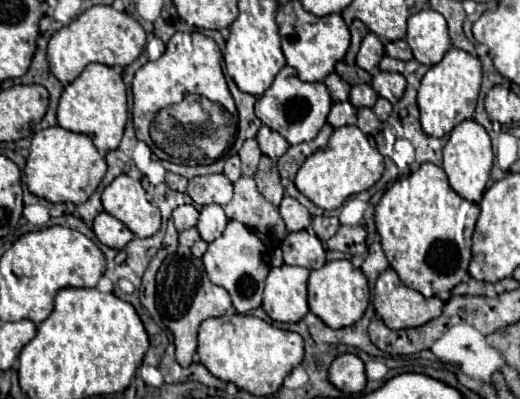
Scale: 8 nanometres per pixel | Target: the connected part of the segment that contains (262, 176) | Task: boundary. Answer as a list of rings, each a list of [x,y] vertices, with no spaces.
[[[267,155],[261,157],[259,169],[257,169],[257,173],[255,173],[255,183],[257,183],[259,193],[261,193],[269,203],[273,203],[275,207],[279,207],[285,191],[283,191],[283,187],[281,187],[279,173],[275,171],[275,165],[273,165],[273,161],[271,161]]]

